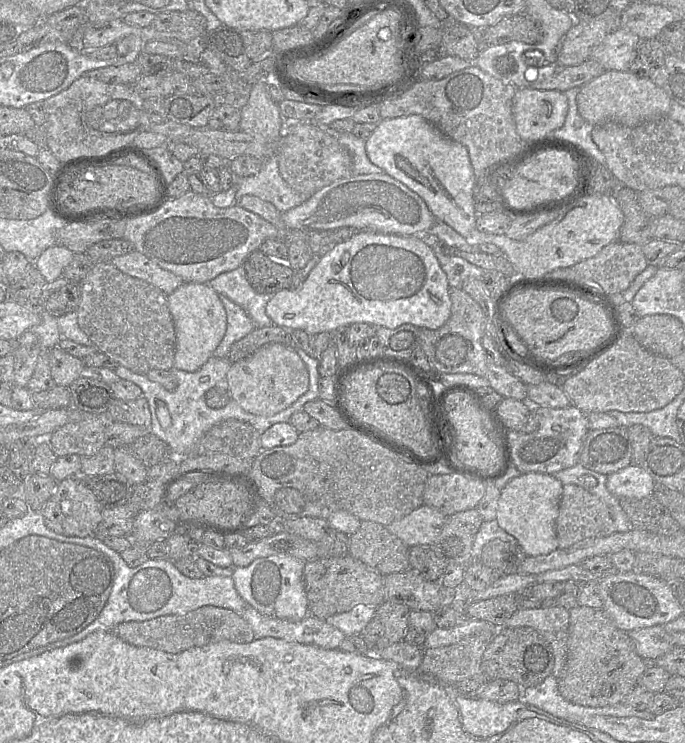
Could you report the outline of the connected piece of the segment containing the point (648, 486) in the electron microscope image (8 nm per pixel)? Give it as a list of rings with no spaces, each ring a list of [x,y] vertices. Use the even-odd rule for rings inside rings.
[[[631,464],[608,475],[607,489],[617,498],[642,499],[653,495],[654,480],[642,466]]]

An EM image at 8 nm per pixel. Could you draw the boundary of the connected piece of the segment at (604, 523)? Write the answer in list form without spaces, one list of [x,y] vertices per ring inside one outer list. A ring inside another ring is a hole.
[[[575,484],[563,485],[556,519],[558,548],[566,549],[586,538],[608,536],[615,532],[615,525],[608,505],[584,487]]]

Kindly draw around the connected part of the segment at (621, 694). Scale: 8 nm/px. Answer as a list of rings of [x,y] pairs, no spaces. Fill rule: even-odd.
[[[578,605],[569,610],[567,660],[556,678],[558,692],[566,701],[584,707],[622,703],[648,665],[636,653],[629,634],[617,628],[602,608]]]

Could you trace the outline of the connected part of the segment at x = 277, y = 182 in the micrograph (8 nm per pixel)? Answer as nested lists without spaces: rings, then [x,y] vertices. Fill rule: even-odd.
[[[276,156],[263,159],[261,169],[255,176],[233,175],[233,186],[236,187],[236,203],[243,196],[252,195],[273,204],[281,213],[306,201],[283,180]]]

